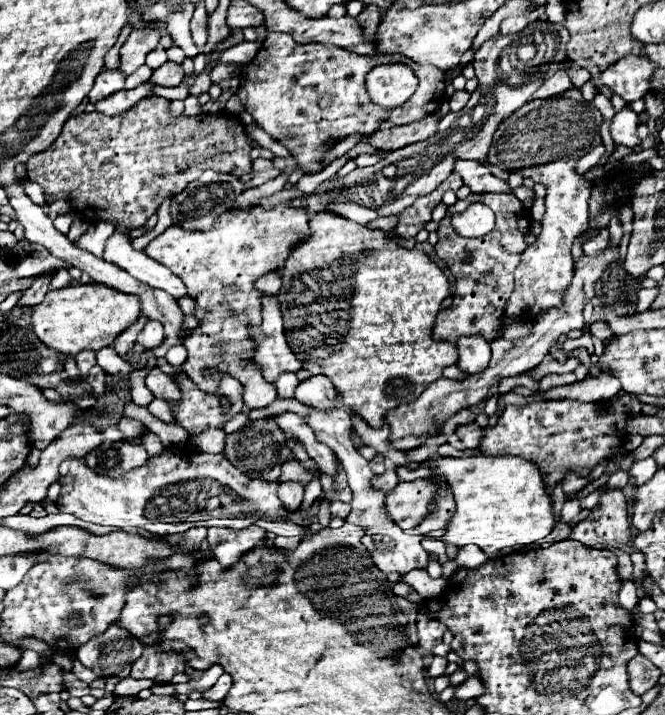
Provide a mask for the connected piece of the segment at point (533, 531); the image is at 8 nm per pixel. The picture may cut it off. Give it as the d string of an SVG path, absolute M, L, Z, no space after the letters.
M461 457L429 459L431 473L443 473L455 497L455 513L445 527L441 541L457 549L473 543L487 557L495 557L503 547L523 547L539 543L555 527L551 497L543 487L541 473L523 457Z

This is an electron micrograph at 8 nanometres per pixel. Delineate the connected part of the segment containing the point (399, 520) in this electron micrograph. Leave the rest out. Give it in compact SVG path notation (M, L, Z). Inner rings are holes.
M427 479L399 483L385 501L389 519L405 529L419 525L421 519L425 519L429 505L433 503L433 493L435 487Z

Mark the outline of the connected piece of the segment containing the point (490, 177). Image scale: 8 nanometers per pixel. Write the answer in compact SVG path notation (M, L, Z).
M455 161L455 171L463 177L471 193L511 193L509 183L497 179L489 167L477 161Z

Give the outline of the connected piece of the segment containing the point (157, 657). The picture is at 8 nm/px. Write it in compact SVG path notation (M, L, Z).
M147 645L139 661L133 663L131 677L151 679L153 683L169 683L173 675L183 673L185 657L181 653L165 653L159 645Z

